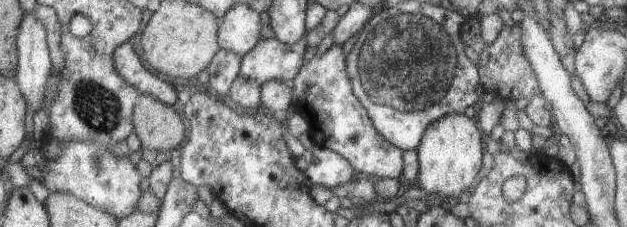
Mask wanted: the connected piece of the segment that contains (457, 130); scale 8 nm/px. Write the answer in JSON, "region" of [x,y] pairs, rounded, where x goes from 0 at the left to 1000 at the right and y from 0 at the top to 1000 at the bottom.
{"region":[[[738,493],[697,524],[697,537],[687,542],[678,568],[671,630],[663,656],[670,722],[668,855],[676,863],[695,855],[711,877],[711,903],[726,894],[732,881],[734,855],[746,837],[761,793],[774,661],[774,590],[766,573],[759,520],[748,520]]]}

